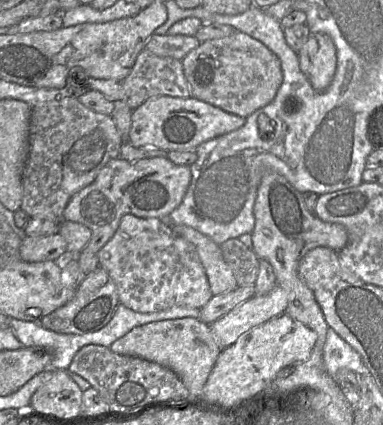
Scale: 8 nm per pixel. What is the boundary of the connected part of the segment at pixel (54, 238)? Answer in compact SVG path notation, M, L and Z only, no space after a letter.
M57 232L48 236L26 236L20 245L20 258L26 262L57 261L67 251L67 243Z

